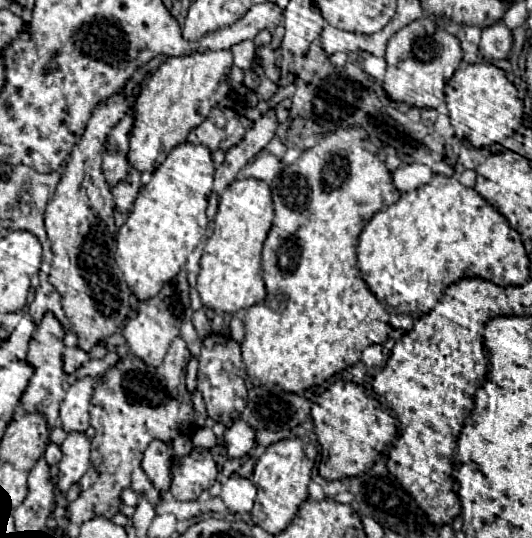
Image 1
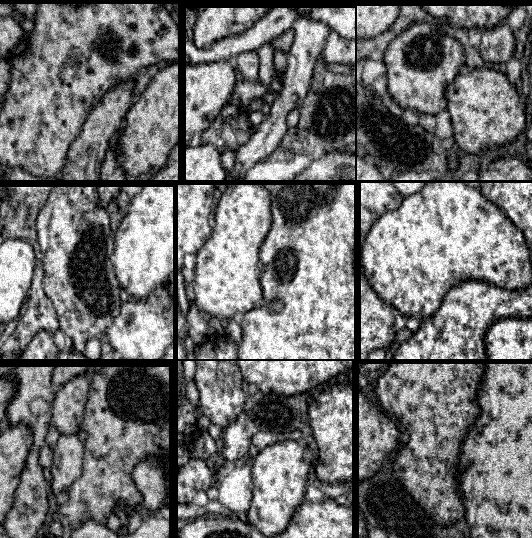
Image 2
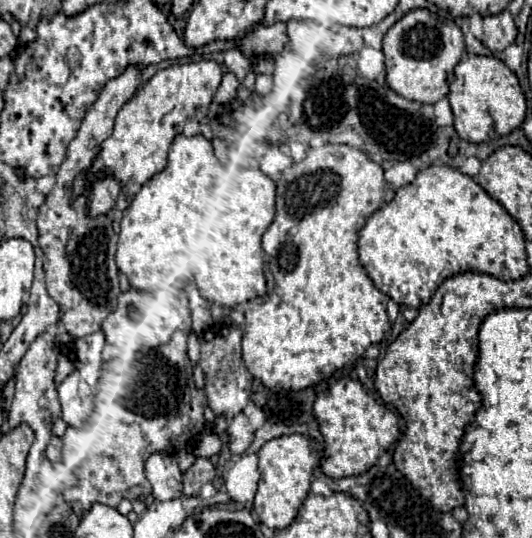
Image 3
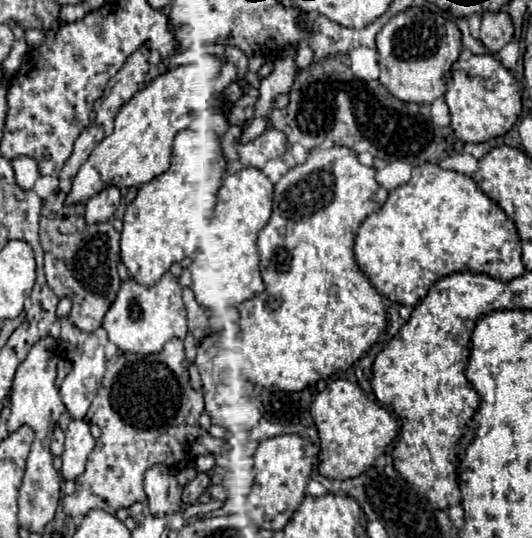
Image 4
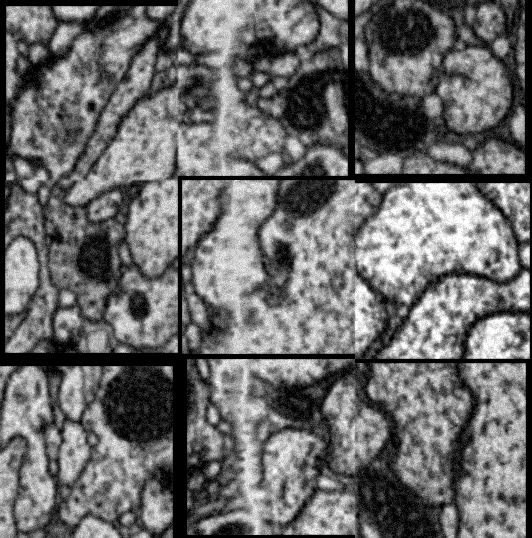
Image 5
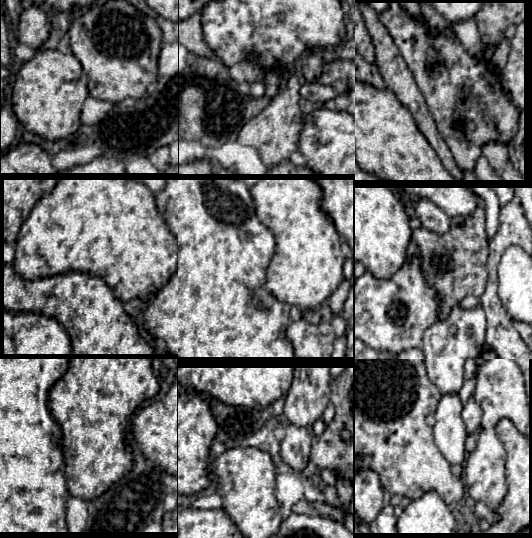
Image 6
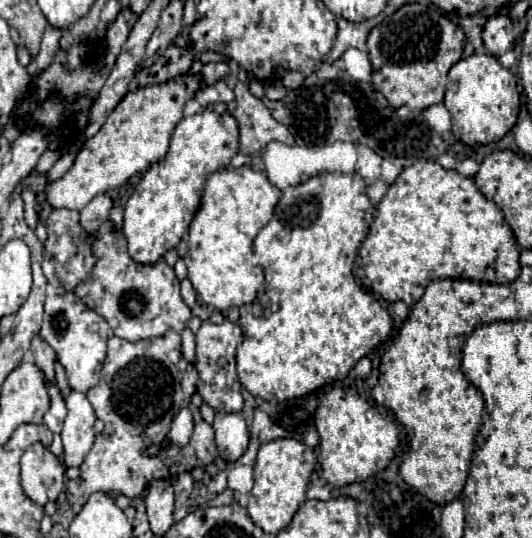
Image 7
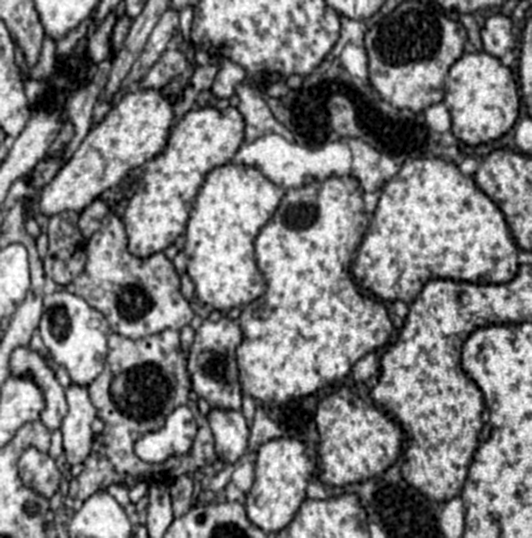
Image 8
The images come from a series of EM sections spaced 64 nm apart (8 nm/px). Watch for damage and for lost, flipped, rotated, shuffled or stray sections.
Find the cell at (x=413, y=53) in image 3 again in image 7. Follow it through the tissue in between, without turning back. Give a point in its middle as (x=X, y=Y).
(x=412, y=50)

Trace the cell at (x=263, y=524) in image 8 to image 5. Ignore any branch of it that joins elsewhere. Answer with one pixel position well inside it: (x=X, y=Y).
(x=292, y=460)

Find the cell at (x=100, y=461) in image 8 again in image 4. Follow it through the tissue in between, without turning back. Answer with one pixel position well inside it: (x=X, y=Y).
(x=148, y=413)

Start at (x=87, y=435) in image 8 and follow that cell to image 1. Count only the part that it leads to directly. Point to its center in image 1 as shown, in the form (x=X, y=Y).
(x=76, y=449)

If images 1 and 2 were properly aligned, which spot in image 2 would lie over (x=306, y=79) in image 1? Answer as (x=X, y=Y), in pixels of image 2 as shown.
(x=314, y=87)

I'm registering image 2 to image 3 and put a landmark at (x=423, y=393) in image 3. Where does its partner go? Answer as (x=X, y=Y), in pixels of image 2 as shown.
(x=424, y=403)

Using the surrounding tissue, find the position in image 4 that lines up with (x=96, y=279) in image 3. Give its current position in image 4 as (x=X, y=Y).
(x=99, y=278)

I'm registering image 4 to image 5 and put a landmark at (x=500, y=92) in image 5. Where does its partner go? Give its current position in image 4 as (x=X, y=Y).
(x=508, y=100)

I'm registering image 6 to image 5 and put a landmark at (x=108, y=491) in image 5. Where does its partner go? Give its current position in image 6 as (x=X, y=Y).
(x=414, y=472)

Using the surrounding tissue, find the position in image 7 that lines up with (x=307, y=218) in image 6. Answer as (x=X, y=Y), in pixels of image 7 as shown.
(x=222, y=220)

